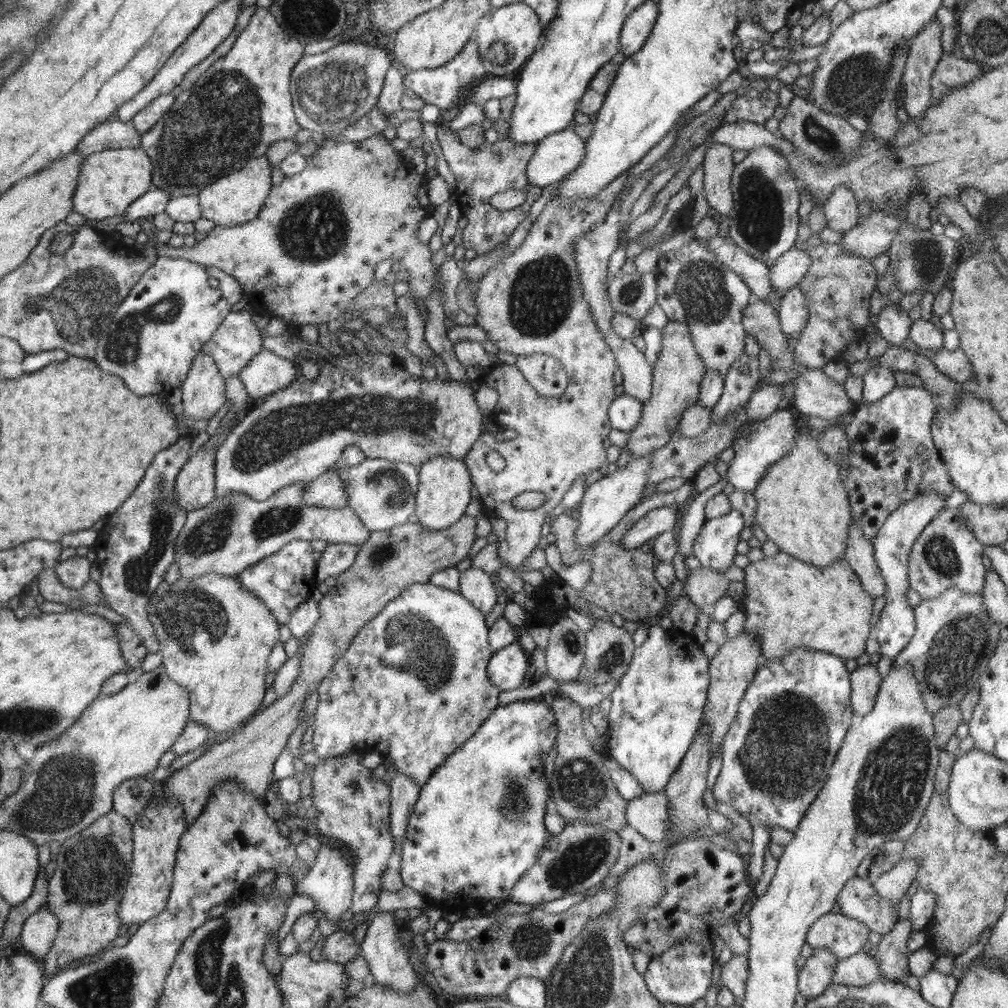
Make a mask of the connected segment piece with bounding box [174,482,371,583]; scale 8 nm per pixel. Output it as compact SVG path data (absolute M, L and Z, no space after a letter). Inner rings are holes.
M299 482L289 484L274 492L273 496L264 500L252 500L250 496L244 494L228 494L222 498L216 498L212 504L204 506L198 510L188 512L185 526L175 542L175 560L180 572L180 580L190 582L194 578L210 574L220 574L220 576L230 576L237 578L247 567L253 566L267 556L278 552L292 540L326 540L330 543L346 543L361 545L370 536L371 530L352 512L348 507L340 510L334 508L310 508L304 504L302 495L307 483Z

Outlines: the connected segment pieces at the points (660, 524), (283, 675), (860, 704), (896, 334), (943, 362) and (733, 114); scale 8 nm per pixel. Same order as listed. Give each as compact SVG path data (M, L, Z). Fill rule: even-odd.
M660 507L648 512L628 529L623 538L623 547L633 549L645 542L652 542L659 534L673 530L678 520L678 511L672 507Z
M308 631L304 636L299 638L301 645L298 647L298 652L292 657L289 658L276 673L276 677L272 682L270 688L267 689L264 698L262 698L261 708L268 708L270 704L274 701L282 698L294 684L294 681L298 677L301 669L301 658L304 653L304 647L308 643L308 637L312 635L312 631Z
M869 664L857 666L850 674L851 697L850 704L854 711L854 718L868 716L874 710L874 703L878 689L883 679L877 667Z
M885 302L885 307L877 315L875 322L877 330L887 342L894 346L902 346L902 342L909 336L911 320L908 313L902 309L900 303Z
M942 348L930 360L940 372L960 384L968 380L975 380L974 369L961 348L953 351Z
M769 89L762 92L760 100L750 98L745 94L734 100L725 114L724 122L748 121L764 125L766 120L772 118L778 105L778 94Z

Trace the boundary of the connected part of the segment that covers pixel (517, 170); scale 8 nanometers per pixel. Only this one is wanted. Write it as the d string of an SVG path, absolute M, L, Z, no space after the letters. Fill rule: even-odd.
M437 121L436 125L438 144L456 180L452 200L459 204L462 216L468 218L462 234L460 251L472 249L478 255L490 252L498 244L510 238L520 223L527 219L532 203L542 194L542 188L529 183L526 172L528 161L537 144L518 144L512 139L501 136L494 144L485 142L474 150L464 146L457 137L457 133L453 133L447 123ZM510 188L526 188L528 193L522 205L505 211L500 211L490 205L489 200L494 194L510 190Z

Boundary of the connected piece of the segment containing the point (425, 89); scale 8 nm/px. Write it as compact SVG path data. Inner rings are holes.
M473 37L464 45L464 48L455 58L451 58L446 64L433 69L421 68L420 70L408 71L403 76L403 86L419 96L425 104L434 104L442 112L445 112L464 104L470 88L476 86L486 76L488 76L488 72L486 72L482 64L479 46Z

